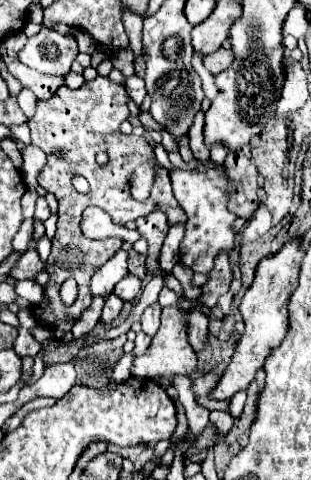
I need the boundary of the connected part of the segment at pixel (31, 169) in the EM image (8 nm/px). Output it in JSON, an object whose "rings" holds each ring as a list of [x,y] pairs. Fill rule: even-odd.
{"rings":[[[26,145],[24,149],[28,149],[30,153],[26,153],[26,151],[21,151],[21,155],[23,158],[22,171],[26,173],[26,179],[28,179],[28,187],[36,187],[38,183],[36,183],[36,177],[38,177],[38,171],[44,167],[44,163],[46,163],[46,155],[40,151],[40,149],[36,149],[36,147],[32,147],[32,145]]]}

